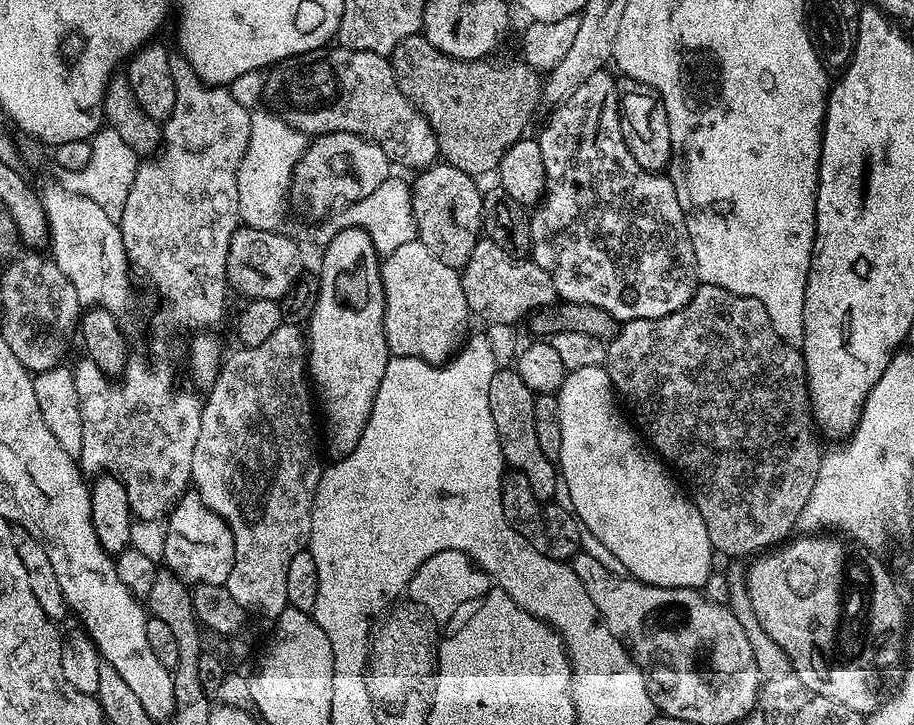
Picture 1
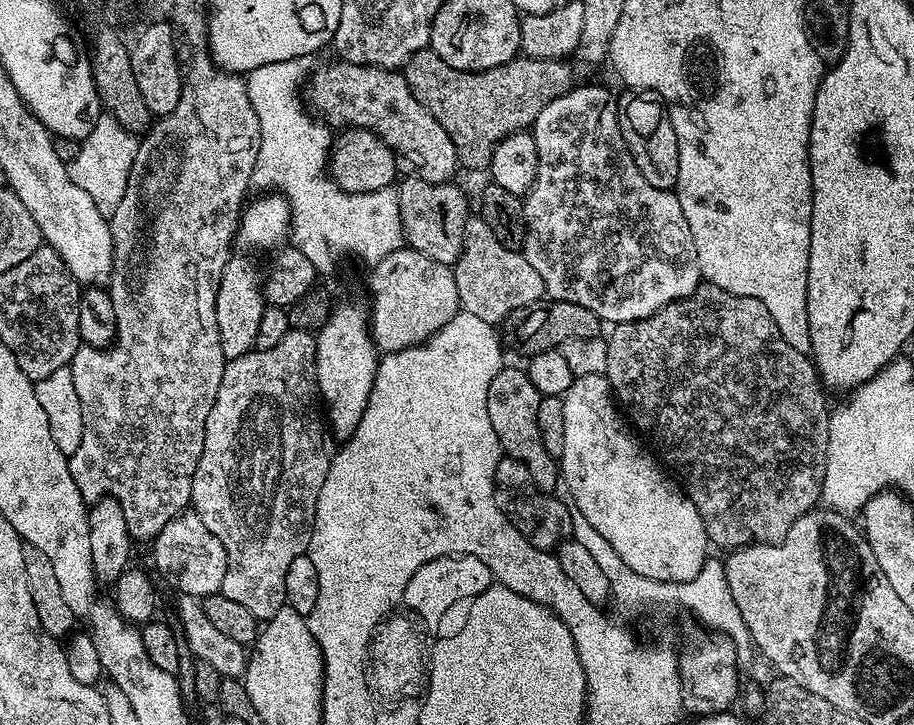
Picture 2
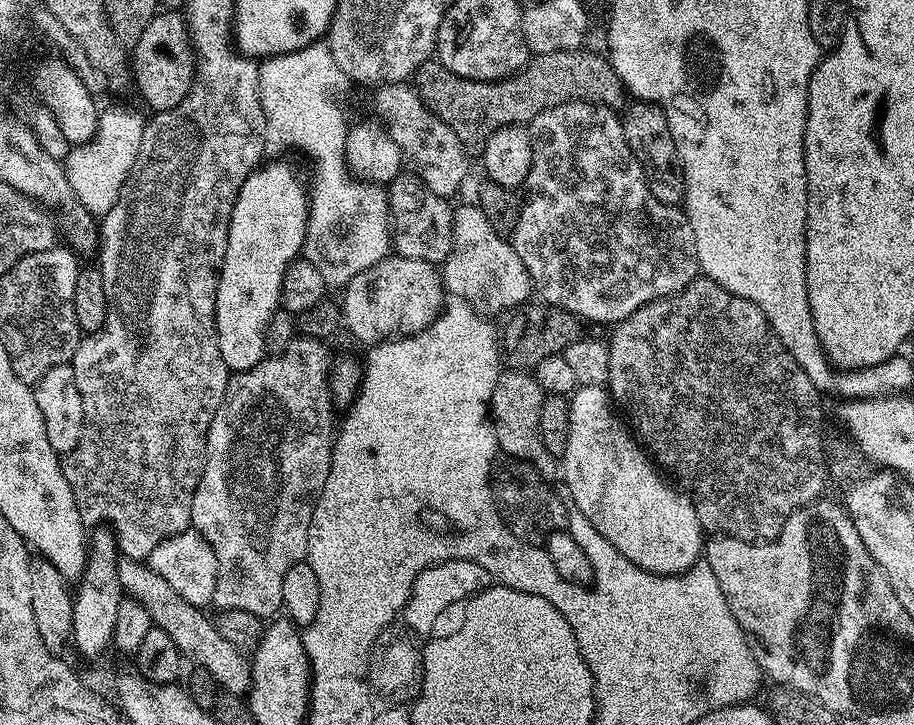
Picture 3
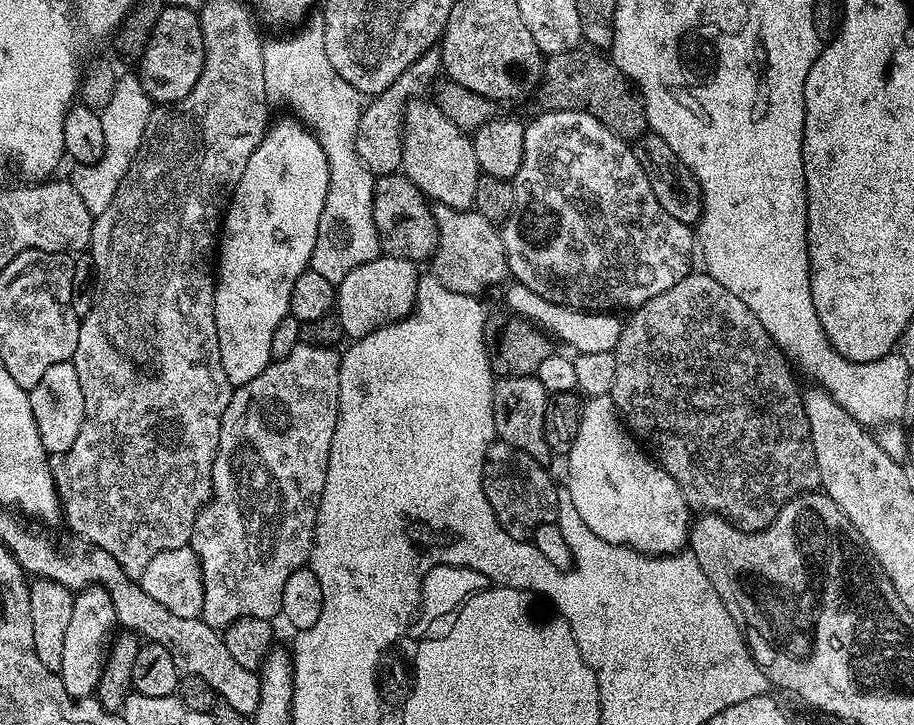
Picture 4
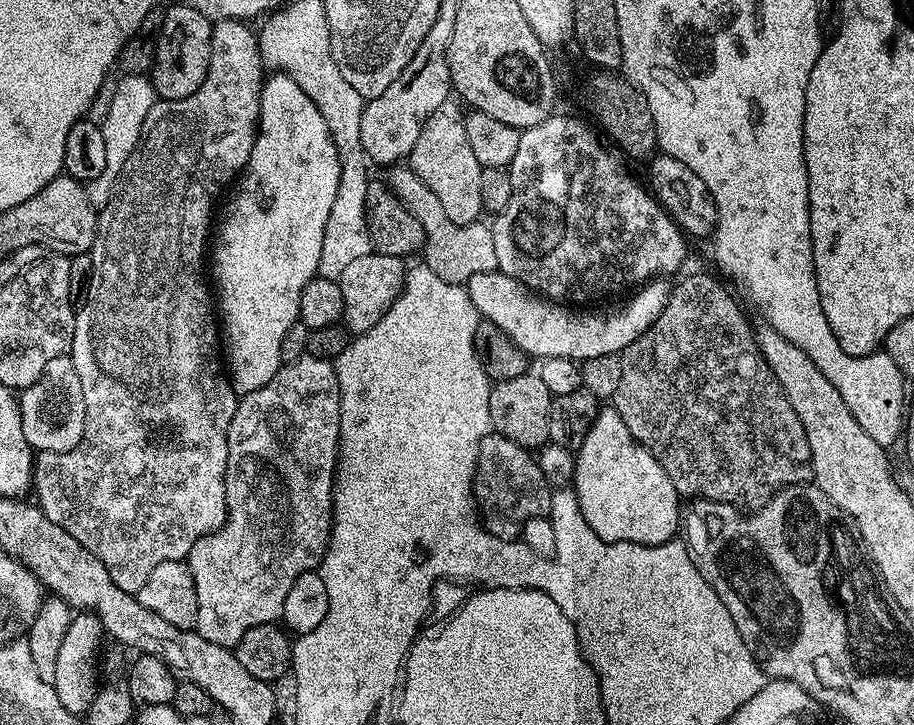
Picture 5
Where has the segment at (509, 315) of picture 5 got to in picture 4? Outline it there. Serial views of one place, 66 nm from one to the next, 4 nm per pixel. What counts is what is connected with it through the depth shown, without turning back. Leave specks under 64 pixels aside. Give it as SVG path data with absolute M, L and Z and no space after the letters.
M515 282L509 283L504 290L504 300L508 303L507 311L509 313L519 316L521 320L528 321L529 325L548 333L559 343L561 340L562 343L576 348L575 350L615 349L622 327L622 320L619 320L619 315L567 308L565 304L550 302L546 298L534 294L534 290Z

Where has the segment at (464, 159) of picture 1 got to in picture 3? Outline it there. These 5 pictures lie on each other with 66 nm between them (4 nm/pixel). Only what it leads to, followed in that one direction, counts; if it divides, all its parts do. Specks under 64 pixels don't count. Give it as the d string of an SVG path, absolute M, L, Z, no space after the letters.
M587 47L574 50L541 52L529 59L522 71L506 80L471 80L446 70L439 59L433 58L420 67L414 77L414 87L422 102L435 116L442 118L466 146L482 146L502 126L531 125L542 110L562 106L571 100L605 104L613 110L625 107L626 89L618 78L607 55L588 52Z

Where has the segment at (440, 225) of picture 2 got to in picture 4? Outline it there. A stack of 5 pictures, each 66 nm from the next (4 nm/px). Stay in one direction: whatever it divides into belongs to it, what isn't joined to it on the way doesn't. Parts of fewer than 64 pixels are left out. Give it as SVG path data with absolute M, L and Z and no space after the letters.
M400 172L376 176L374 186L374 226L380 235L381 249L387 255L401 256L413 262L427 261L436 250L438 226L432 215L432 204L423 192Z

